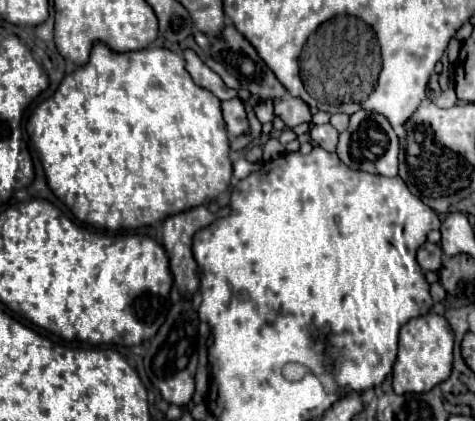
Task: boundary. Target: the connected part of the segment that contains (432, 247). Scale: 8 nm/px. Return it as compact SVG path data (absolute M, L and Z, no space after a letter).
M423 243L417 251L417 263L423 271L439 271L441 269L441 249L435 243Z

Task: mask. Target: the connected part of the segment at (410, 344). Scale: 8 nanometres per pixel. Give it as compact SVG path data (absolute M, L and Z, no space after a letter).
M427 313L415 317L401 327L399 353L393 365L393 389L397 393L425 393L449 377L453 363L453 331L445 317Z

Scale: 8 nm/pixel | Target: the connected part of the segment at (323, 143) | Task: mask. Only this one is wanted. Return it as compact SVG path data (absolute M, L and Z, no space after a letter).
M325 123L325 125L311 125L309 135L311 135L315 145L323 147L325 151L335 151L339 133L333 129L333 125L329 125L329 123Z

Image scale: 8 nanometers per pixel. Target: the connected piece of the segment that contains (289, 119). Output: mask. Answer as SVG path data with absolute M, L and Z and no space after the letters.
M291 95L275 101L275 115L281 117L281 121L287 127L295 127L299 123L309 123L311 121L309 105L303 99L291 97Z

